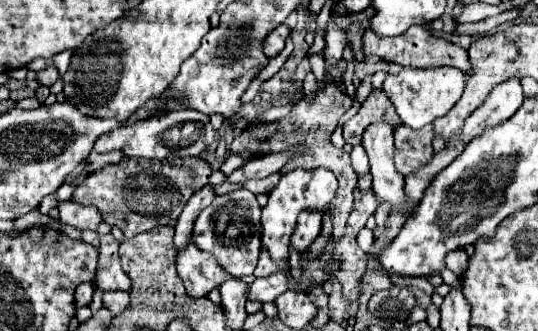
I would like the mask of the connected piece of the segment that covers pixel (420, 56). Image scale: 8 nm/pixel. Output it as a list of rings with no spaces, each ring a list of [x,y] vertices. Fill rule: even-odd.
[[[411,26],[405,34],[395,36],[395,38],[379,38],[373,36],[373,32],[365,32],[363,36],[363,52],[365,56],[377,56],[381,60],[387,62],[395,62],[401,66],[415,66],[415,68],[439,68],[439,66],[453,66],[453,68],[461,68],[461,72],[465,72],[467,76],[471,76],[471,64],[469,64],[469,56],[467,50],[451,44],[443,38],[435,38],[427,26]]]

